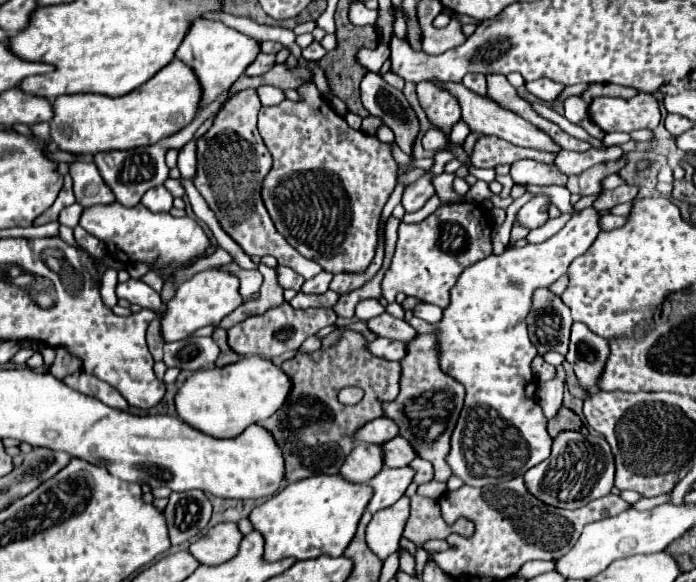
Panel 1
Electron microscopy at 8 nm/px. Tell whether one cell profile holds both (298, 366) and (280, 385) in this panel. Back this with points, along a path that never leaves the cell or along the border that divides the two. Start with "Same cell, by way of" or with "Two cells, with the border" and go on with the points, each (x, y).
Two cells, with the border (259, 424), (283, 408), (283, 405), (286, 404), (287, 399), (290, 397), (291, 389), (294, 388), (291, 376), (287, 375), (281, 369), (281, 366)

